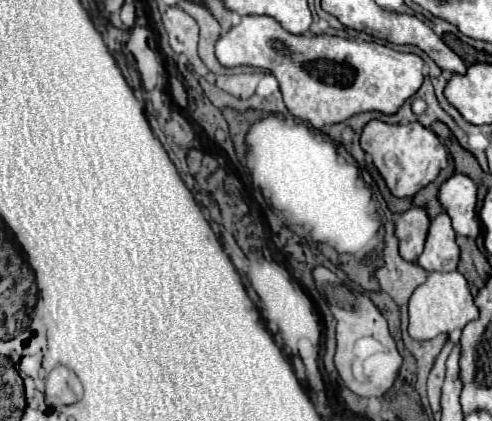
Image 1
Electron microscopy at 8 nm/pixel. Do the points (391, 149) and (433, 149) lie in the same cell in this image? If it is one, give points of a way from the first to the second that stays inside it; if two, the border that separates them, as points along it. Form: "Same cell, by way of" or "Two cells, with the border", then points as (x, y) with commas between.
Same cell, by way of (396, 149)

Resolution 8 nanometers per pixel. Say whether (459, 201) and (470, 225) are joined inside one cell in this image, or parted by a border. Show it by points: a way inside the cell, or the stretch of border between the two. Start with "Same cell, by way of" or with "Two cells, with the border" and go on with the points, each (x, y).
Same cell, by way of (454, 211)

